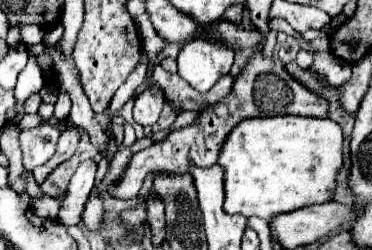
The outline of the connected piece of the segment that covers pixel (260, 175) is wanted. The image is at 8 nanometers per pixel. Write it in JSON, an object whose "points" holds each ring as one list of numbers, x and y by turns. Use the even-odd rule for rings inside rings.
{"points":[[276,115,276,117,252,117,240,121,224,139,218,157,218,165,224,169,224,195,226,195,224,211,228,215,244,215,244,217,256,215,268,221,272,215,284,211,296,211,298,205,306,207,330,201,338,169,342,167,342,143,344,143,342,129,338,123,330,119]]}

